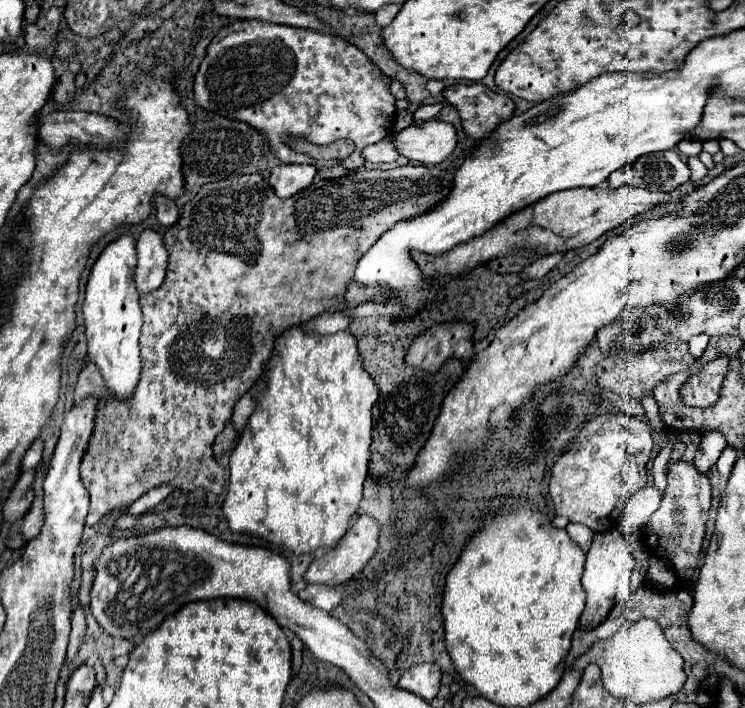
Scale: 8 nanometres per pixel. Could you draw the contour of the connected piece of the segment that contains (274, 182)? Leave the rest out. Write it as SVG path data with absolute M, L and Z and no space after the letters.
M278 165L272 169L268 183L280 199L288 199L298 191L310 187L316 169L312 165Z

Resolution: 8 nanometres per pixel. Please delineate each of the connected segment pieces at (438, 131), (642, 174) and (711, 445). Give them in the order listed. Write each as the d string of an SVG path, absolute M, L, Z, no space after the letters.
M418 121L398 133L390 133L394 149L422 165L438 165L456 149L456 129L444 121Z
M676 149L662 153L642 155L638 161L614 171L608 177L610 187L622 187L632 183L650 191L674 191L690 179L688 165L680 159Z
M702 433L702 441L700 441L696 457L694 457L696 469L702 473L708 473L716 465L718 457L726 445L728 443L724 441L724 437L720 437L720 433Z

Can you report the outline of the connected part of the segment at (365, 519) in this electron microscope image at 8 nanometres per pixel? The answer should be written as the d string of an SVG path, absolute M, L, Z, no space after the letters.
M358 515L356 523L348 529L348 533L340 539L340 543L330 549L326 555L322 555L320 559L314 559L308 567L308 571L304 573L306 583L324 583L324 585L342 585L346 583L350 577L358 575L362 571L362 567L372 559L376 547L378 547L378 535L380 529L376 525L376 521L370 515Z

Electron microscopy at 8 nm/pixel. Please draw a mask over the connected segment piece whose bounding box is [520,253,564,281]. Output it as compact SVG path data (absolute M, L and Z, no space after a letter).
M554 253L554 255L546 255L546 257L540 257L540 259L536 259L536 261L532 261L530 263L530 267L524 267L522 271L520 271L520 279L528 279L528 281L532 281L532 279L542 279L550 269L554 269L556 267L556 263L560 261L564 257L564 253Z

